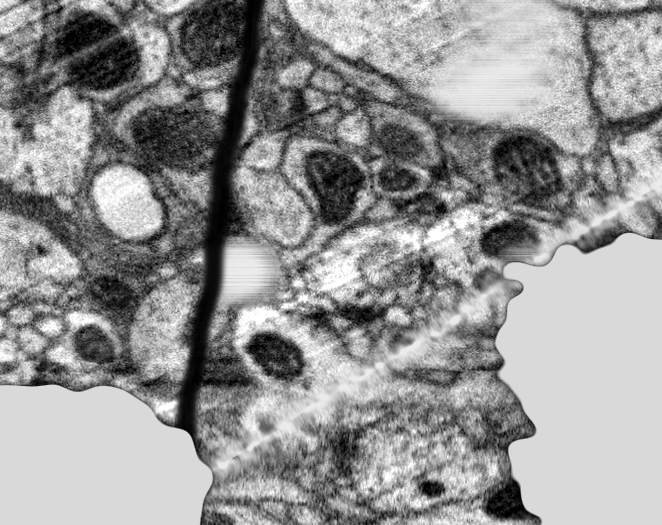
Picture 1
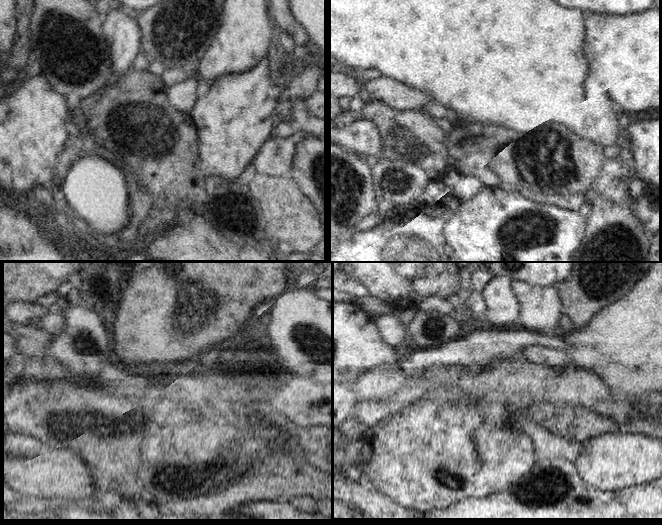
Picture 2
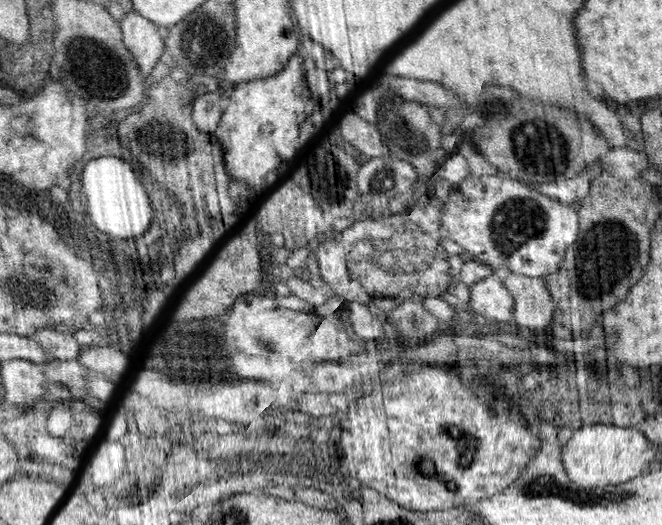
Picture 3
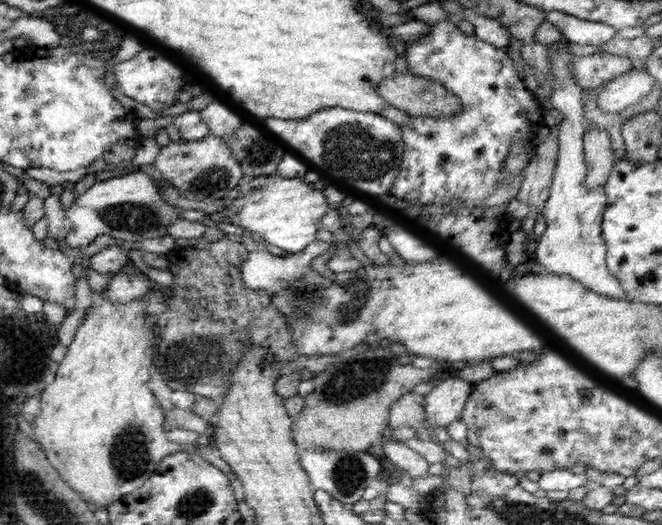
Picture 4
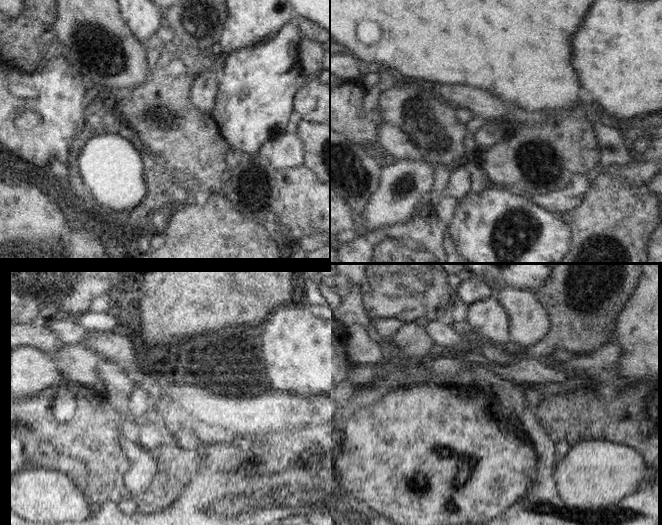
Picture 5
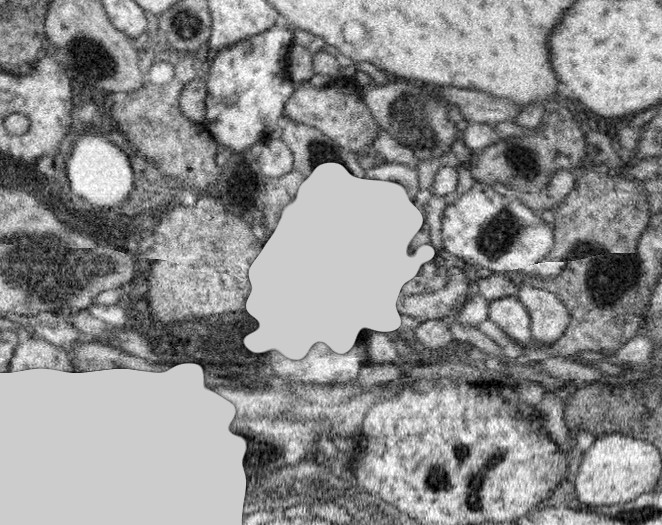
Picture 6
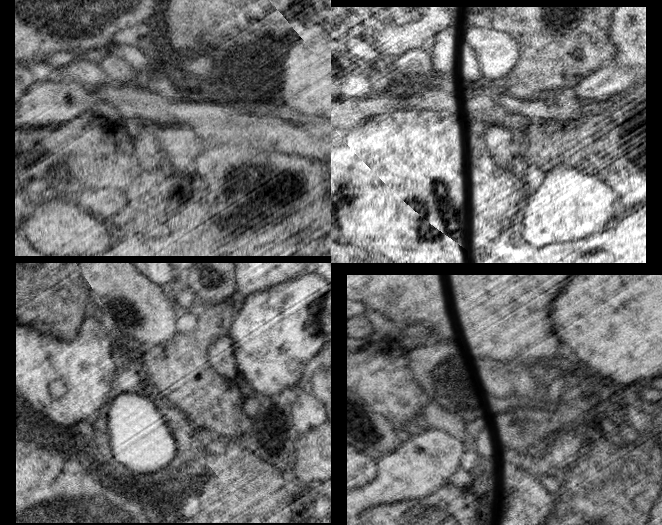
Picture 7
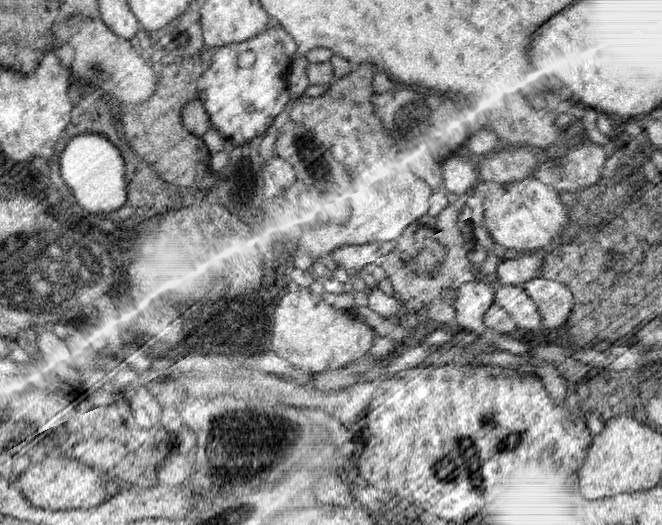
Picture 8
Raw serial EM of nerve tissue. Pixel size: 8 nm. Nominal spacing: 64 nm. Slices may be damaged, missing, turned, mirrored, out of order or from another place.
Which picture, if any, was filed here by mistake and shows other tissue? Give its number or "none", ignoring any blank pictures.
4

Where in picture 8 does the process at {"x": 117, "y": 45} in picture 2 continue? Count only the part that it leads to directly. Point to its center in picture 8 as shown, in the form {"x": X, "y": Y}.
{"x": 113, "y": 8}

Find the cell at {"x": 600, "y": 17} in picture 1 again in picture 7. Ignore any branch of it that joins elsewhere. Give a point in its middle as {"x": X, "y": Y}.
{"x": 635, "y": 321}

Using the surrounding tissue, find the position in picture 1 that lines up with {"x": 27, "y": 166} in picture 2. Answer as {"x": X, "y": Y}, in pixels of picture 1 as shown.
{"x": 50, "y": 169}

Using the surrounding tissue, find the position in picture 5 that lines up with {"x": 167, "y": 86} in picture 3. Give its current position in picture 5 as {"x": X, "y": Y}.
{"x": 163, "y": 63}

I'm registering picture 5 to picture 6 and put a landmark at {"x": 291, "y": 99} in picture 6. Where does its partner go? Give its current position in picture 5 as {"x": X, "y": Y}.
{"x": 304, "y": 94}

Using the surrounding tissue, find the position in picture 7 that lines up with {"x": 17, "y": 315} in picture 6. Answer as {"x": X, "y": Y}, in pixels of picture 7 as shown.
{"x": 28, "y": 53}

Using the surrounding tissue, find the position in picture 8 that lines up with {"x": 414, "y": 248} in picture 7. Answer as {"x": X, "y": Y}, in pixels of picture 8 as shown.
{"x": 427, "y": 488}

